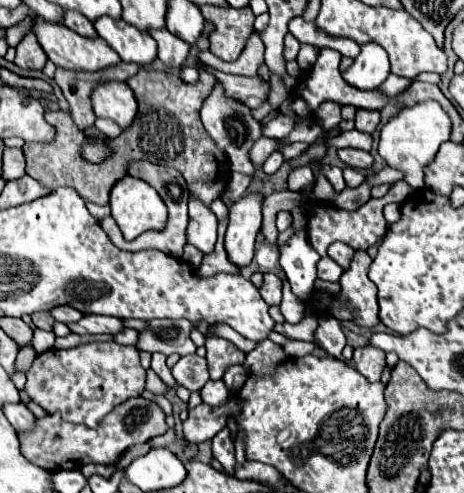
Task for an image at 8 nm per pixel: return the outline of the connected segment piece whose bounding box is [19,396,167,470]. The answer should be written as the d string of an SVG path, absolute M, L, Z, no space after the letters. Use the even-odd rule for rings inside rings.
M137 396L113 408L109 416L103 418L99 428L91 429L84 424L71 424L61 420L55 414L47 414L45 418L37 420L35 432L19 434L19 440L21 440L23 456L27 456L27 460L31 460L33 464L47 470L73 470L73 468L83 468L85 464L91 462L107 464L107 466L117 464L121 454L129 446L147 442L163 432L167 432L163 410L155 402Z

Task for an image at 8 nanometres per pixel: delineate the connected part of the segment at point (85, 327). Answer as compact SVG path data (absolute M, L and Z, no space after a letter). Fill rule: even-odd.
M83 314L83 318L75 324L69 324L69 328L75 334L117 334L125 328L125 324L121 318L115 316Z

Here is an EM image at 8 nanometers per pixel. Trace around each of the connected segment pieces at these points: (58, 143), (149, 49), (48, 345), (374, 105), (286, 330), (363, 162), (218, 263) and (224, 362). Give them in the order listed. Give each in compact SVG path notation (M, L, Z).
M141 68L133 78L127 80L127 84L139 102L139 116L135 118L135 124L127 128L127 132L121 132L121 136L113 140L105 140L111 148L111 154L105 160L97 164L83 160L81 148L85 144L81 142L79 130L75 128L71 116L63 110L53 110L47 112L47 122L57 128L57 138L53 142L35 142L23 146L27 174L33 176L43 188L53 190L59 186L71 186L83 196L85 202L103 206L107 204L111 184L127 174L129 164L137 160L151 160L153 164L179 170L187 180L191 196L201 200L205 206L211 206L215 198L221 198L231 178L227 158L219 152L219 148L215 148L215 142L207 136L199 120L199 108L207 98L211 84L215 84L215 76L203 68L201 80L197 84L187 84L177 74Z
M103 16L93 22L97 34L121 56L123 62L149 66L157 60L157 44L149 34L139 32L123 20Z
M33 328L33 340L31 340L31 344L33 344L33 348L35 348L35 352L37 354L41 354L41 352L47 352L47 350L51 350L53 348L53 342L55 342L55 332L53 330L41 330L41 328Z
M321 48L319 50L319 58L313 66L313 70L301 80L299 88L297 88L297 96L305 98L309 102L309 108L315 112L317 106L323 102L323 100L333 100L333 102L339 102L339 104L351 104L355 108L369 108L369 110L381 110L387 106L389 102L389 96L385 92L381 92L379 88L373 88L373 90L361 90L361 88L355 88L351 84L347 84L341 76L341 70L339 70L339 62L341 62L341 54L333 48Z
M305 316L299 324L283 322L283 324L275 326L277 332L281 332L293 340L305 340L305 342L313 342L315 328L317 328L317 318L311 318L311 316Z
M339 148L337 150L339 158L351 166L351 168L371 168L373 164L373 156L365 150L357 150L357 148Z
M221 220L219 222L219 238L217 238L217 244L215 244L215 252L207 254L201 262L201 266L195 270L201 278L211 278L219 272L227 272L227 274L239 274L239 266L231 264L227 252L225 252L225 246L223 246L223 238L225 238L225 228L227 228L227 220Z
M213 332L205 334L205 348L207 348L207 364L211 380L221 380L225 370L233 364L243 364L243 352L225 338L219 338Z

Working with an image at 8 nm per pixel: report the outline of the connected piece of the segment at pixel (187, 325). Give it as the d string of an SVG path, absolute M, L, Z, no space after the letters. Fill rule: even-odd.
M151 320L149 330L141 332L137 348L145 352L161 352L165 356L177 352L181 356L193 354L195 344L189 338L189 332L195 328L191 320Z

